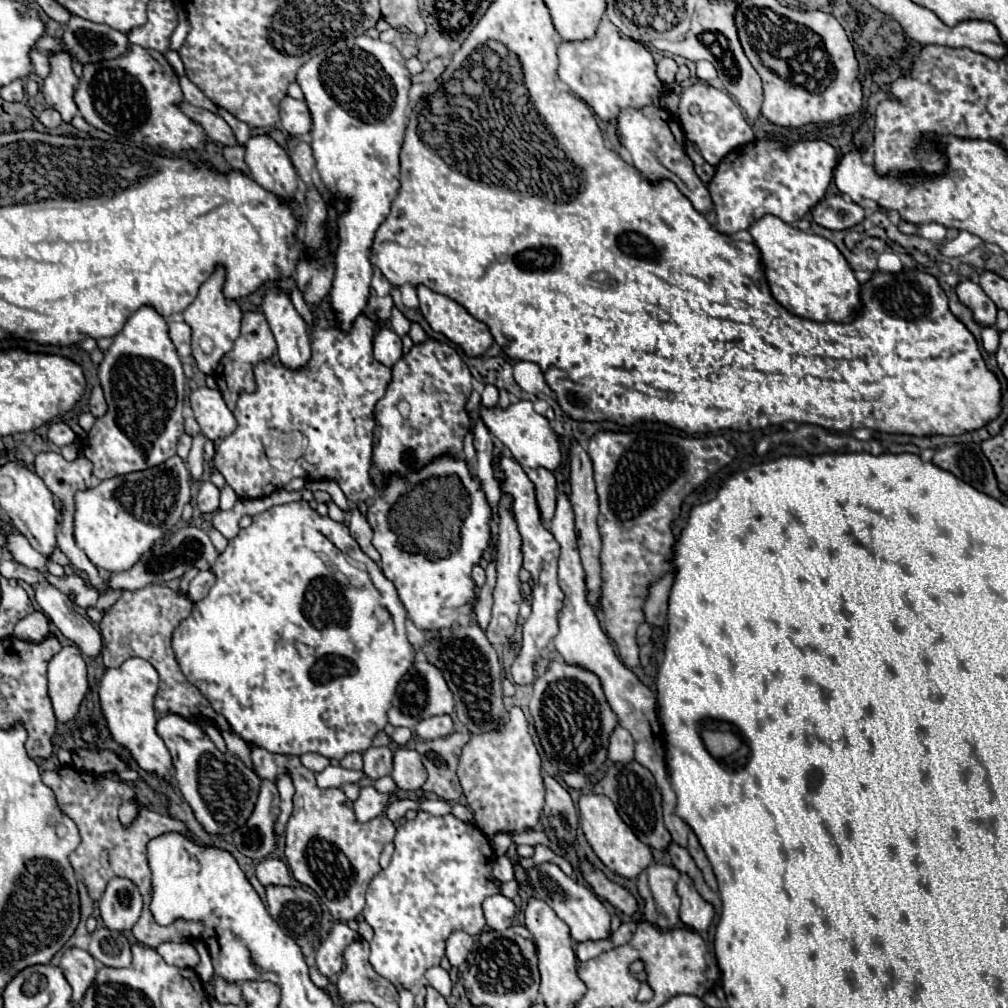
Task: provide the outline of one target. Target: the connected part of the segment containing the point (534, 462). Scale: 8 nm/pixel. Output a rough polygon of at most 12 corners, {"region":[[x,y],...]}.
{"region":[[530,401],[480,409],[522,467],[554,471],[558,435]]}

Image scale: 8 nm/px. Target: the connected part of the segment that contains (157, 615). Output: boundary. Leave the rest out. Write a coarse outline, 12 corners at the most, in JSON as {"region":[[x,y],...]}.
{"region":[[166,585],[124,591],[102,613],[106,667],[130,657],[160,675],[160,715],[232,731],[182,675],[172,627],[194,603]]}

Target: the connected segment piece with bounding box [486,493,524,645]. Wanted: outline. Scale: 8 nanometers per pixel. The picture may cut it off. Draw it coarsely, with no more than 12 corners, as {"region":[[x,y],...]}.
{"region":[[512,497],[498,503],[492,621],[486,637],[508,643],[524,601],[518,573],[522,537]]}

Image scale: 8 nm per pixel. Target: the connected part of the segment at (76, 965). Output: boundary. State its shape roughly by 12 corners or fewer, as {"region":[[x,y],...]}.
{"region":[[64,951],[60,969],[72,987],[72,1005],[80,1005],[96,977],[88,951]]}

